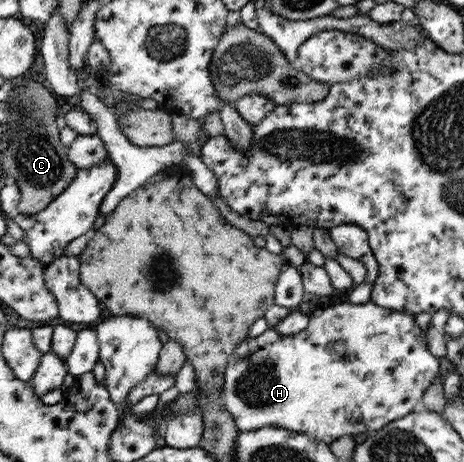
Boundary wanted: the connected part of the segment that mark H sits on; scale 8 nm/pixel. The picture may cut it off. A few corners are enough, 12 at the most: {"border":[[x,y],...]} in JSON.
{"border":[[337,302],[227,362],[238,430],[330,444],[420,408],[414,314]]}

